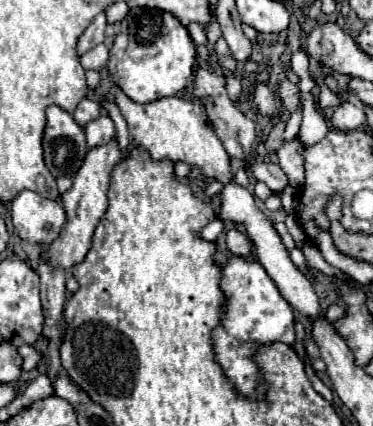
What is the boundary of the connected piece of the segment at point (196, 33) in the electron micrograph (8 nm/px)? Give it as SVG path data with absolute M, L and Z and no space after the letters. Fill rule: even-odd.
M192 23L192 25L188 25L186 29L188 29L188 33L190 33L190 37L194 39L194 43L196 43L196 45L202 45L202 47L208 47L208 39L206 39L206 33L202 31L202 27L200 27L200 25Z

